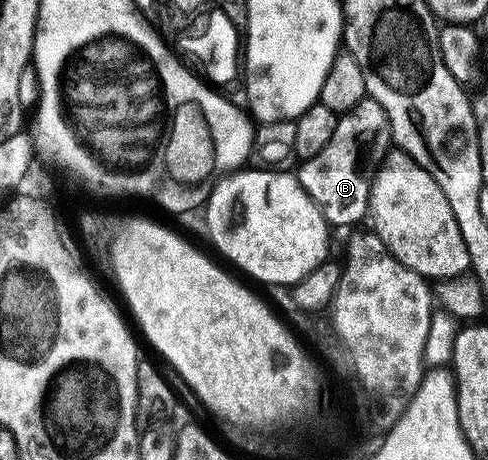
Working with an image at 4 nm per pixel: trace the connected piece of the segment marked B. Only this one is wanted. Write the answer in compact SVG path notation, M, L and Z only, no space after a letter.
M364 97L353 109L339 116L339 124L337 129L333 129L333 138L329 140L329 145L325 145L325 149L321 149L317 157L309 157L298 164L299 184L303 186L305 193L309 193L328 224L335 226L336 223L339 227L347 227L350 223L361 222L362 219L364 222L371 205L371 150L378 139L383 153L392 150L393 140L391 129L387 126L385 109L381 109L377 101Z

